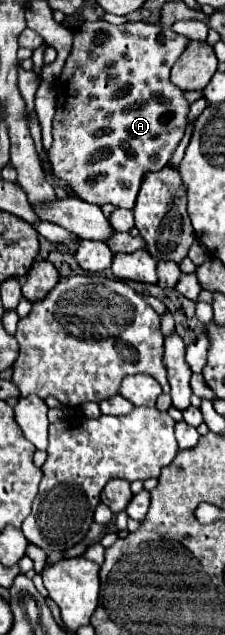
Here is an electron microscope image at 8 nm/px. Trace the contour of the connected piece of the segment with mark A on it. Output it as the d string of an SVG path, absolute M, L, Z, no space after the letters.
M107 21L85 23L75 29L73 49L55 81L57 111L53 117L53 145L49 163L53 173L81 199L93 205L111 203L121 209L133 209L141 179L147 173L161 171L187 129L189 101L183 91L169 81L169 71L185 51L189 39L169 27L151 23L111 25Z

